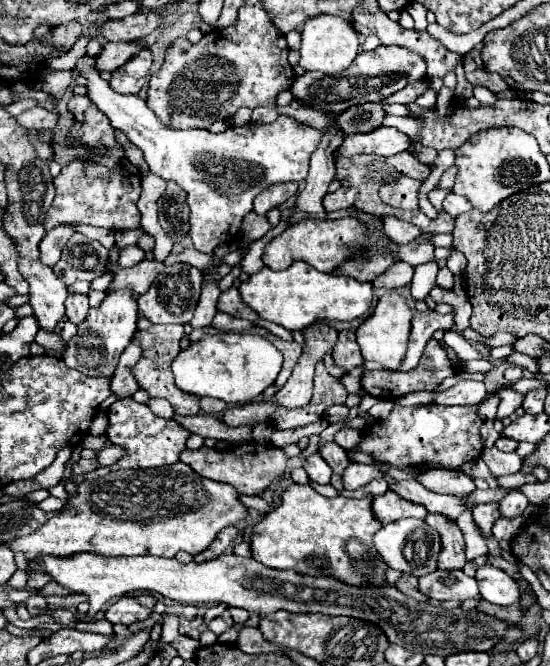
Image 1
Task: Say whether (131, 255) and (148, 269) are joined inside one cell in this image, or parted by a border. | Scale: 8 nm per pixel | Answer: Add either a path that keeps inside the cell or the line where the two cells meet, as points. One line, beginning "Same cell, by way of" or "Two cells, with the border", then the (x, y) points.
Two cells, with the border (121, 251), (118, 260), (118, 267), (120, 267), (120, 269), (125, 269), (134, 266), (135, 264), (138, 264), (139, 262), (142, 262), (145, 259)

